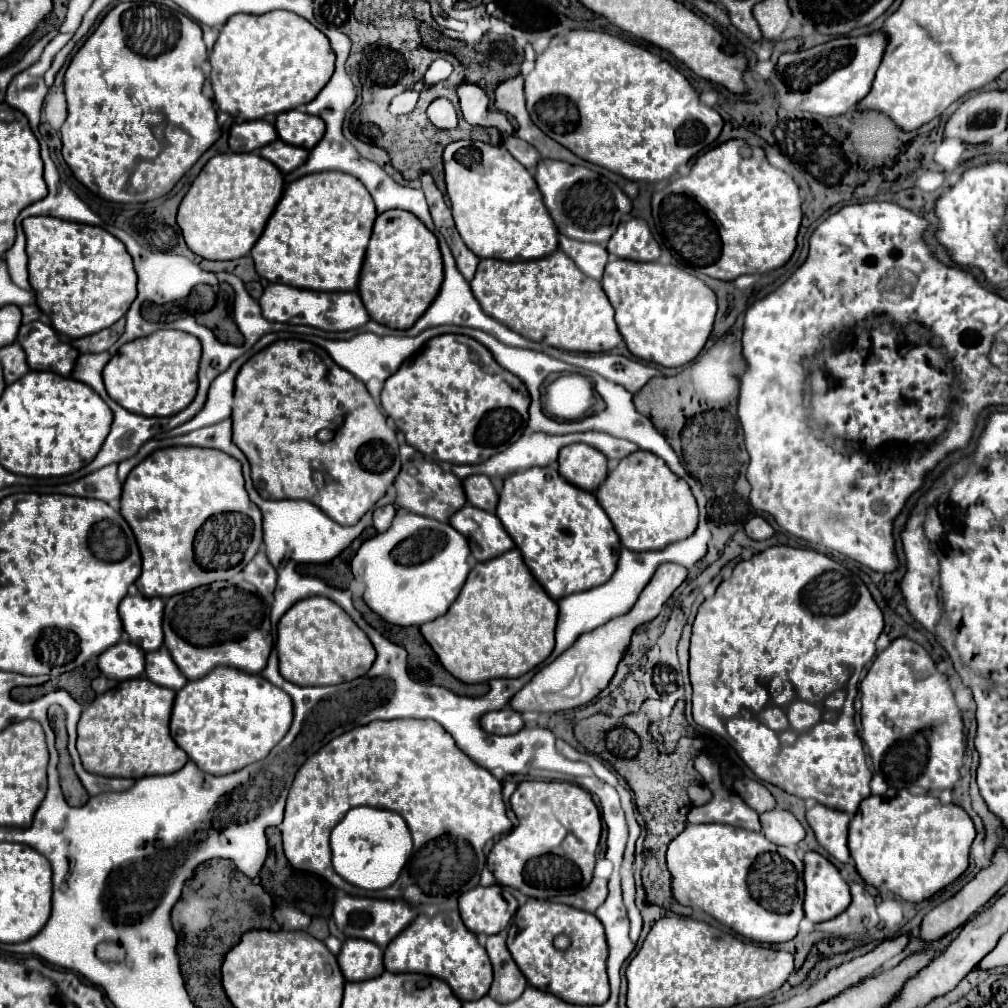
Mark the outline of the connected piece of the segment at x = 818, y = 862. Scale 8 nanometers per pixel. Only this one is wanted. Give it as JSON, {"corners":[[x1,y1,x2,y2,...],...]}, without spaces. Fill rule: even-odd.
{"corners":[[816,852,804,856,806,864,806,898,804,912,806,918,816,922,826,922,836,918,848,908,850,890,848,882,840,876,838,868]]}

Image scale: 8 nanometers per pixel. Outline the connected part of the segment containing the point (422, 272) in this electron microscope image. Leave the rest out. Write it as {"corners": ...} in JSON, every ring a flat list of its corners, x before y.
{"corners":[[412,212,378,214,362,266,358,294,372,320,388,328,410,328,432,304,442,284,442,254,436,236]]}

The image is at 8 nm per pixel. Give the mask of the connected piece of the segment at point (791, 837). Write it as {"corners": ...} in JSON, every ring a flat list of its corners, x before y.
{"corners":[[774,808,772,812,764,812,760,814,760,822,762,822,762,834,768,836,768,840,772,840,774,844,794,846,804,838,802,824,788,810]]}

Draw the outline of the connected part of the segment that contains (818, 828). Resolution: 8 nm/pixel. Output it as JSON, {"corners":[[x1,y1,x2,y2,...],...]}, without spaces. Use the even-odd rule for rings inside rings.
{"corners":[[822,804,806,810,806,822,814,830,818,844,836,860,848,862,848,824,852,816,840,810,826,808]]}

